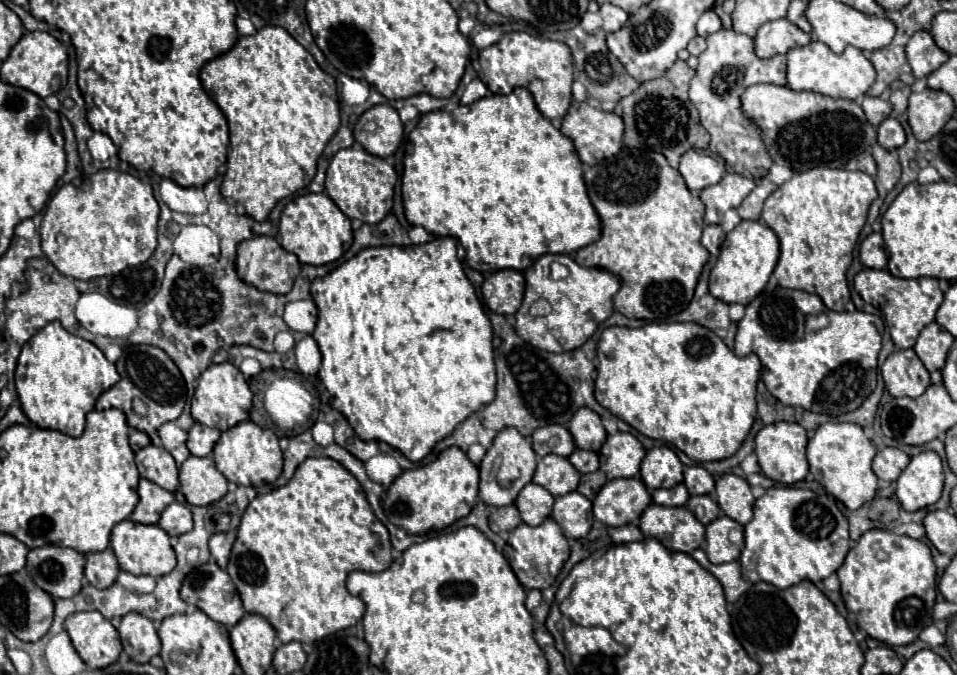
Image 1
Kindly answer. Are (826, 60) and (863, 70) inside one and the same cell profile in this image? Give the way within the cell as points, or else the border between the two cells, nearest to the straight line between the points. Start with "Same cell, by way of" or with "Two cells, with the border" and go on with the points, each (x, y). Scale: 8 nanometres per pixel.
Same cell, by way of (844, 67)

